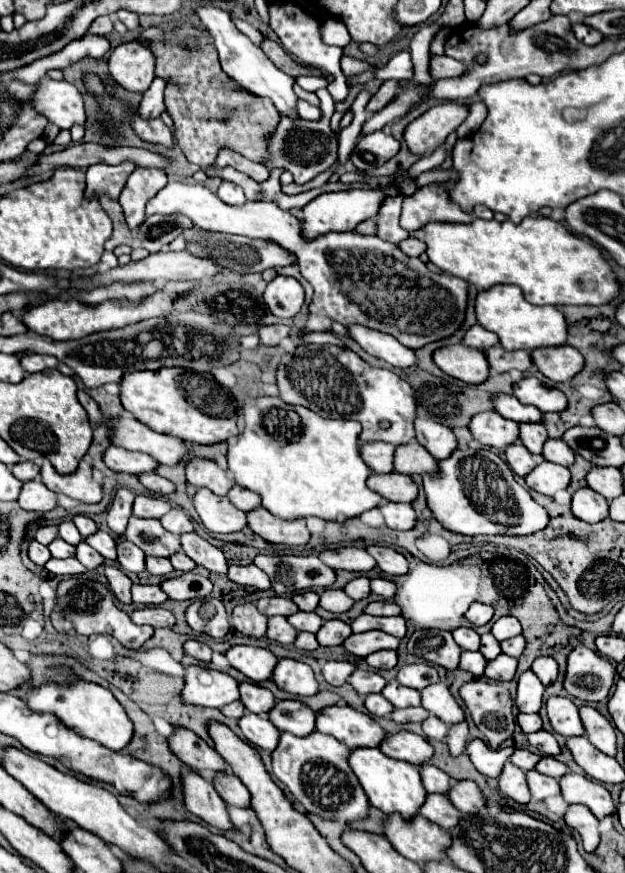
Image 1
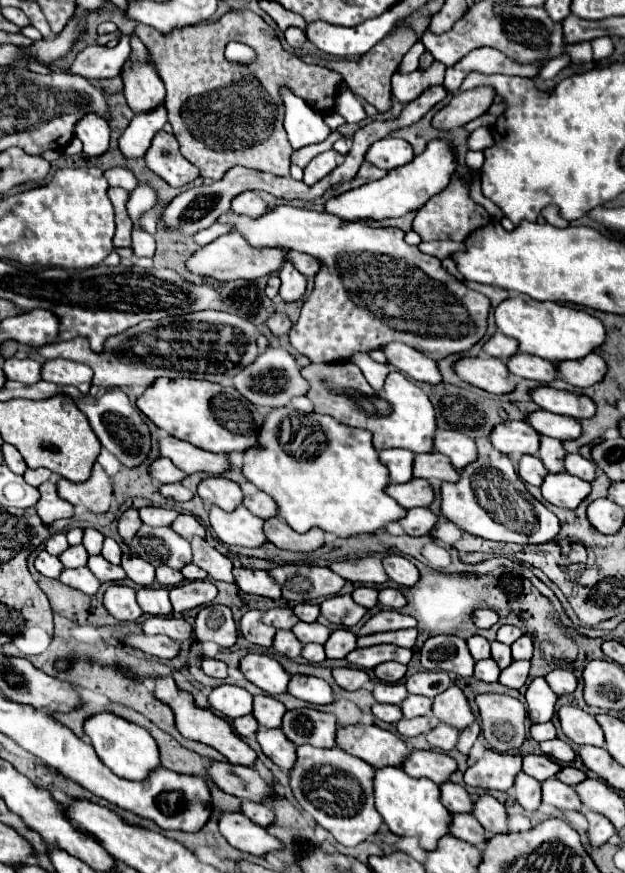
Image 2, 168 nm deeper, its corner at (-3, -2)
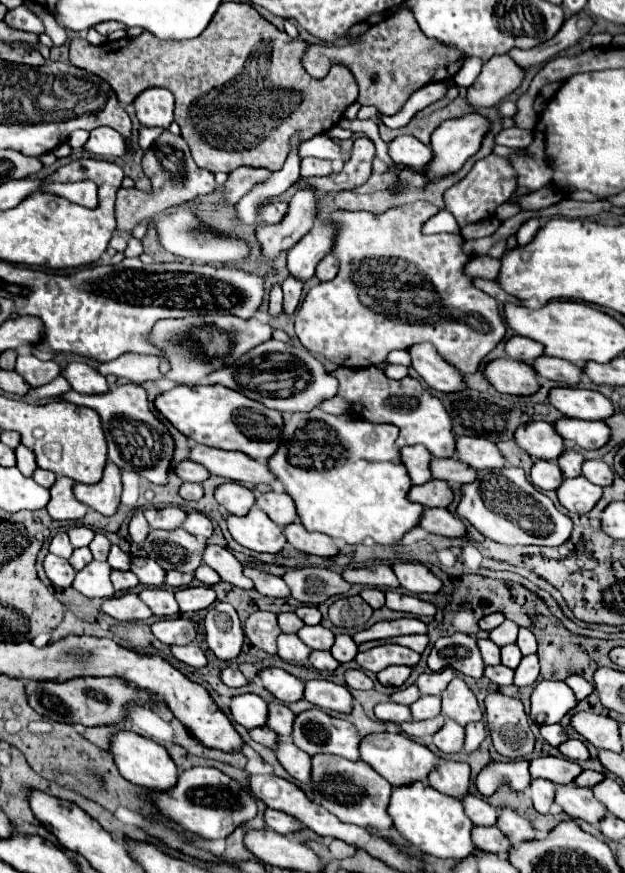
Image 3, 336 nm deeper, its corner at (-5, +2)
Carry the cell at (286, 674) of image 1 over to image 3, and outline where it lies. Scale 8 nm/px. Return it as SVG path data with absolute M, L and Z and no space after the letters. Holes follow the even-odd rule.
M308 681L304 699L314 703L322 711L336 711L336 713L350 713L352 711L352 695L346 687L336 685L332 681Z

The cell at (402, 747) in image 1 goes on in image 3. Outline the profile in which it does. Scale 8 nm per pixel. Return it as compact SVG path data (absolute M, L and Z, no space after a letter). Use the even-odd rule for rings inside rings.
M440 761L428 779L436 791L454 799L464 799L470 789L470 767L466 763Z

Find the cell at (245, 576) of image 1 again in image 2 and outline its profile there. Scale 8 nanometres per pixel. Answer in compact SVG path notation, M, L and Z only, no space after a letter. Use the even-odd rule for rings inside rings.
M234 569L234 579L236 579L236 585L244 593L254 593L254 595L270 597L270 599L280 599L282 597L280 587L274 583L274 579L270 579L270 575L266 571Z

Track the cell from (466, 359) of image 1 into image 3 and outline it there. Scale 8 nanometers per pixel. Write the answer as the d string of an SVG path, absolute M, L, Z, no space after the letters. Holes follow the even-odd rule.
M510 357L490 361L486 365L486 377L496 391L508 395L534 395L540 389L534 367Z

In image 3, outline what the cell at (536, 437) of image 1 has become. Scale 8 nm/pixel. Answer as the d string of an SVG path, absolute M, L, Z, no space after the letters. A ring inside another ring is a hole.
M572 449L562 453L558 459L558 465L560 465L564 477L580 477L582 475L582 463L584 463L584 457Z

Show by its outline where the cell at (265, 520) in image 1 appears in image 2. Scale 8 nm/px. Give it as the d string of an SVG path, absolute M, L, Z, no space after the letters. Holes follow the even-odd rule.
M278 517L264 521L264 533L270 543L288 551L312 551L324 545L322 529L314 527L308 533L296 533L290 525L286 525Z

